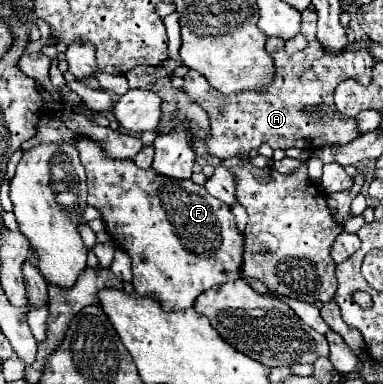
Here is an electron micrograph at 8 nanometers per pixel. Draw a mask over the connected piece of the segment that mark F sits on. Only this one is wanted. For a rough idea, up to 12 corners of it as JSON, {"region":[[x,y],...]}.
{"region":[[76,139],[88,205],[166,311],[240,279],[244,237],[202,185]]}

